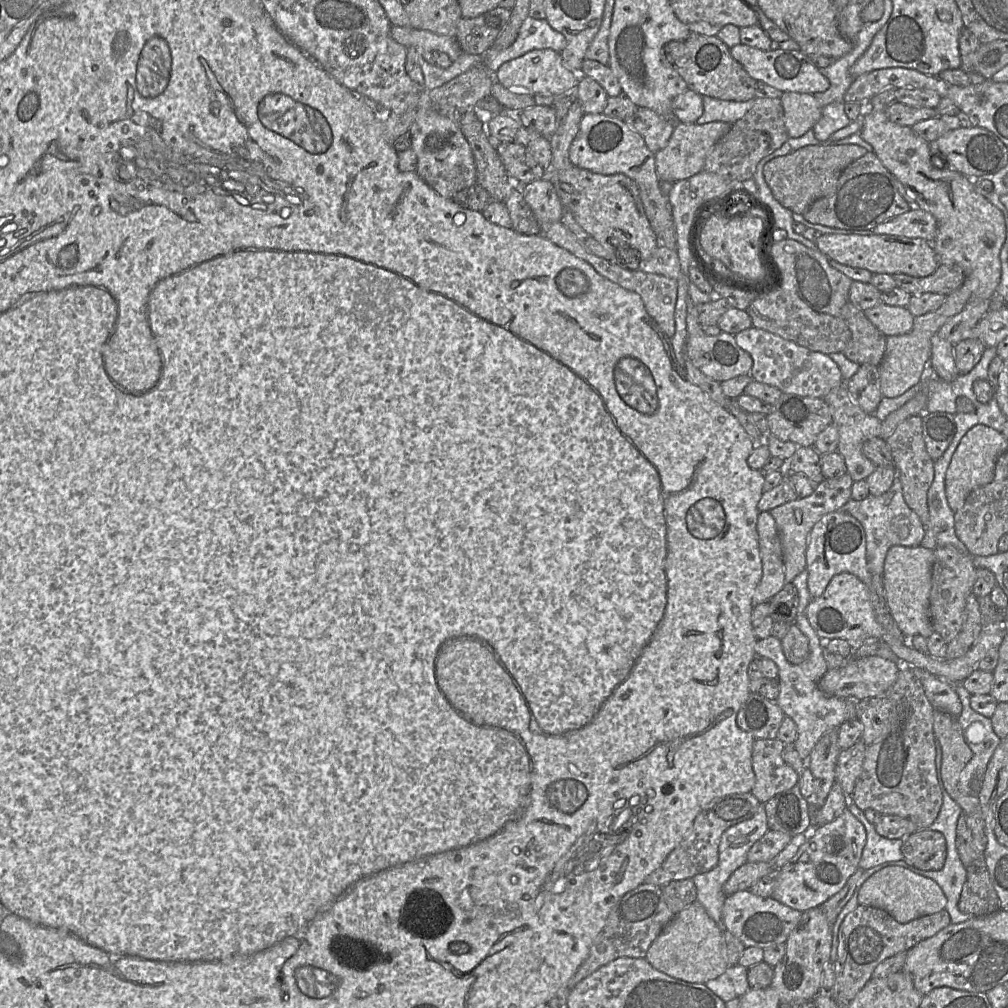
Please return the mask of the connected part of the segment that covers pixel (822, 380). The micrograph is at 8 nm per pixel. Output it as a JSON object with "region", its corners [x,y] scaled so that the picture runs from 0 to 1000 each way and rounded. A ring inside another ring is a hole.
{"region":[[[748,323],[729,332],[731,342],[746,355],[746,377],[772,385],[777,391],[816,395],[837,381],[831,362],[819,351],[805,348],[786,338]]]}

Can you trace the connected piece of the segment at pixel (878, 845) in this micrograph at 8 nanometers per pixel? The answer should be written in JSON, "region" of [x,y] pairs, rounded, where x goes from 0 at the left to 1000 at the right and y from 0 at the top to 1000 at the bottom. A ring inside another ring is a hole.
{"region":[[[842,796],[841,802],[844,807],[854,815],[860,826],[860,833],[856,842],[852,860],[861,863],[875,856],[896,853],[896,832],[881,832],[872,828],[867,820],[858,811],[857,805],[847,797]]]}

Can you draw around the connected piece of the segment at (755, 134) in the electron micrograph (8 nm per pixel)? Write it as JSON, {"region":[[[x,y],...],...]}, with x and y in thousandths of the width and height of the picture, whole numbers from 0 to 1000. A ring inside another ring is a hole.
{"region":[[[749,96],[747,105],[707,145],[700,156],[697,169],[732,180],[745,178],[753,160],[774,147],[782,137],[774,97]]]}

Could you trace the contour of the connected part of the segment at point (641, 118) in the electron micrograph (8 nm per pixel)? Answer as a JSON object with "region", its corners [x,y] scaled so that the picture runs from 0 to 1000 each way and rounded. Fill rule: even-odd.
{"region":[[[632,106],[628,114],[618,120],[637,134],[642,146],[648,152],[661,145],[670,124],[669,120],[661,118],[640,106]]]}

